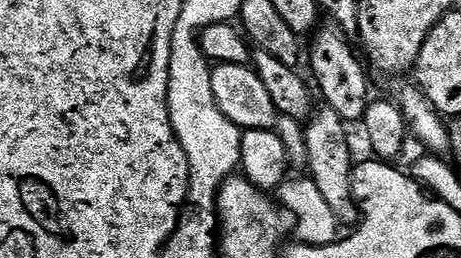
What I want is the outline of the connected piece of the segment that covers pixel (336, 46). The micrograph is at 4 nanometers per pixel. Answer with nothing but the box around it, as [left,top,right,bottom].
[307,20,371,123]

